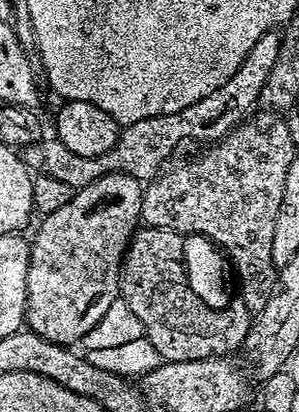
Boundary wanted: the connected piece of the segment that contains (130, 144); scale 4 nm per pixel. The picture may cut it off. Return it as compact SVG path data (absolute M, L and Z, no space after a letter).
M276 30L267 32L263 37L259 37L259 41L244 58L243 65L228 78L226 84L178 113L160 114L159 117L147 117L142 121L126 124L118 132L115 145L103 154L80 157L79 154L72 153L71 149L67 149L56 137L49 137L22 148L22 159L30 172L58 178L59 181L71 185L73 190L81 190L111 172L123 172L142 183L151 181L161 173L166 166L165 161L177 147L189 140L201 143L197 145L212 145L254 112L260 102L263 86L270 77L276 58L279 57L280 44L281 35Z

